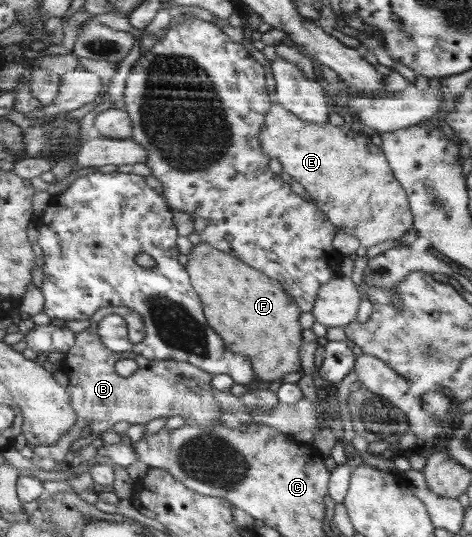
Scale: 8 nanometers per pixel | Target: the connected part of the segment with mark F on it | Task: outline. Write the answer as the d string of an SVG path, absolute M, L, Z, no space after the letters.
M202 241L192 246L188 259L187 268L191 272L191 284L200 294L207 322L212 323L212 327L216 327L220 335L224 335L224 343L228 343L228 350L247 355L251 359L256 381L278 383L276 377L282 377L286 373L297 375L302 345L302 329L298 325L298 317L302 317L303 310L283 285L236 256Z

